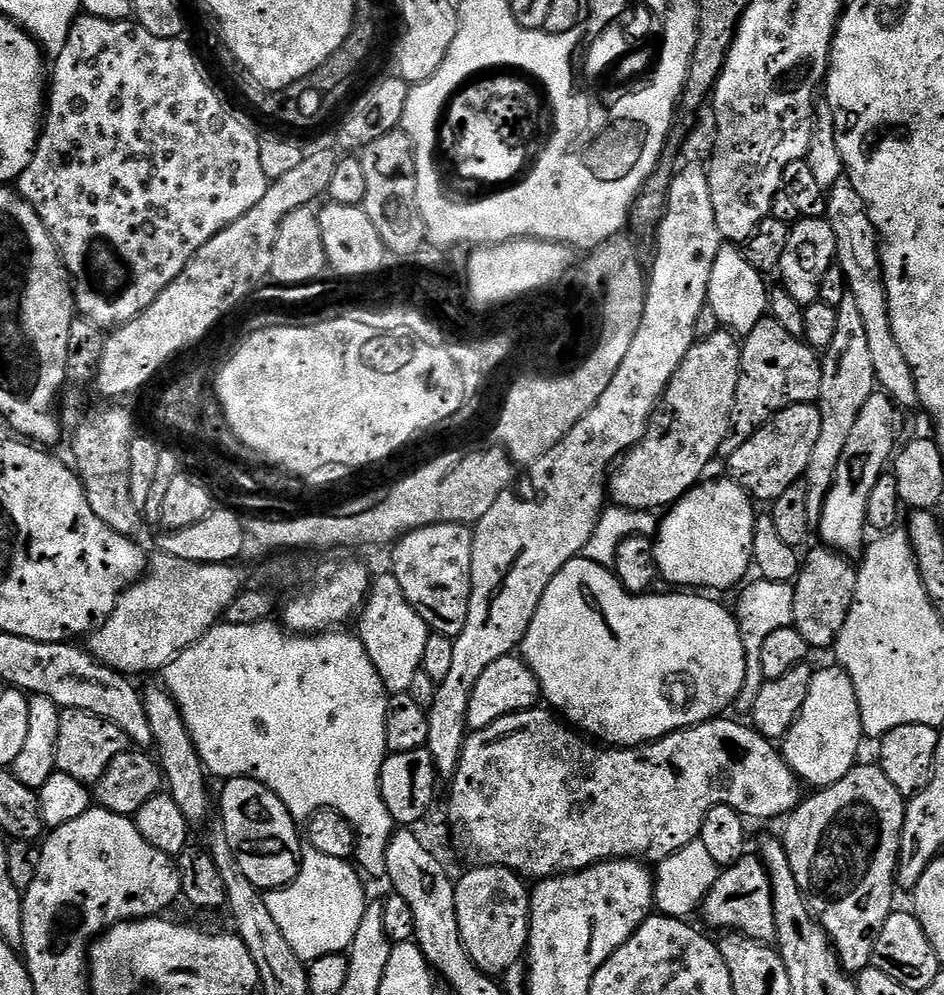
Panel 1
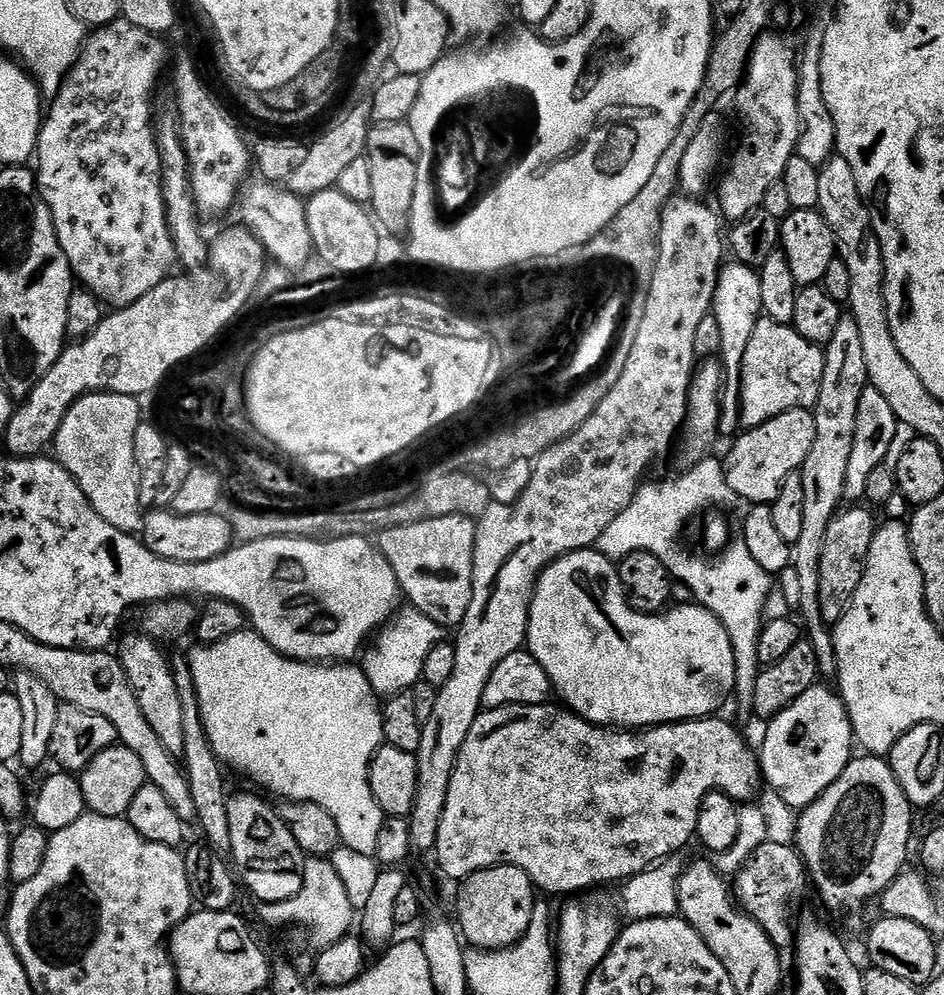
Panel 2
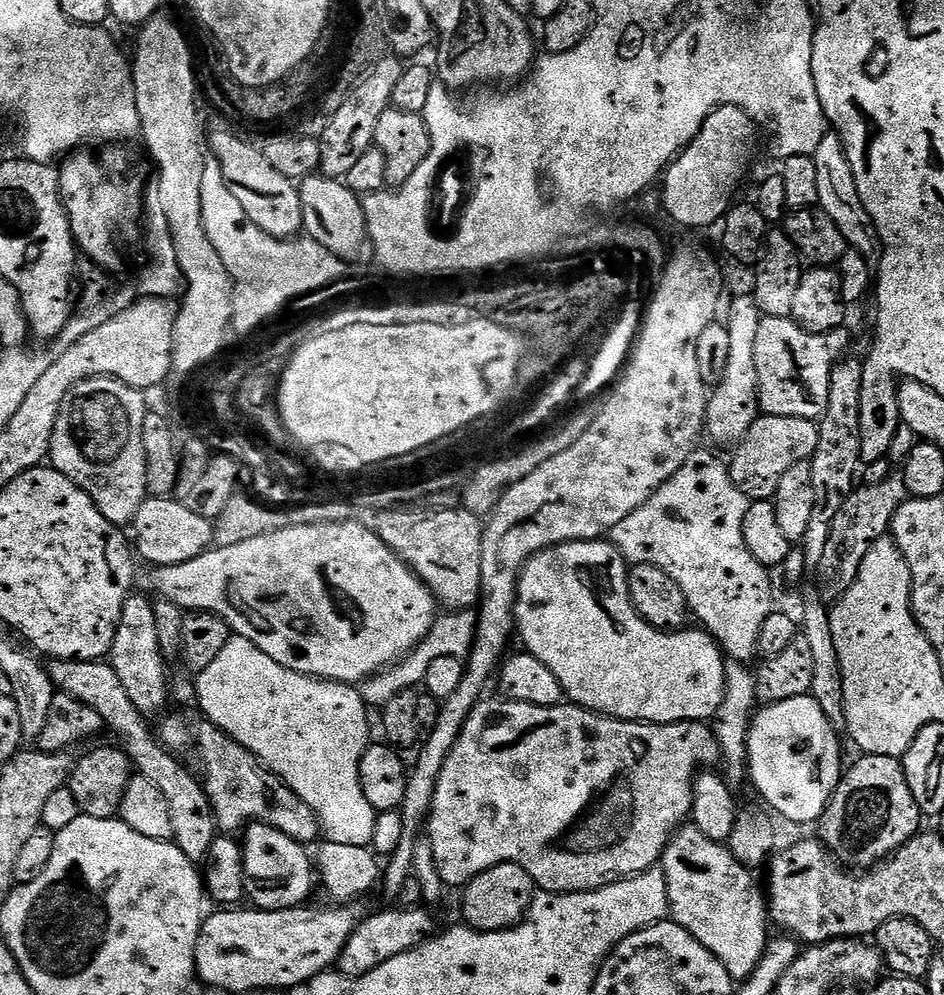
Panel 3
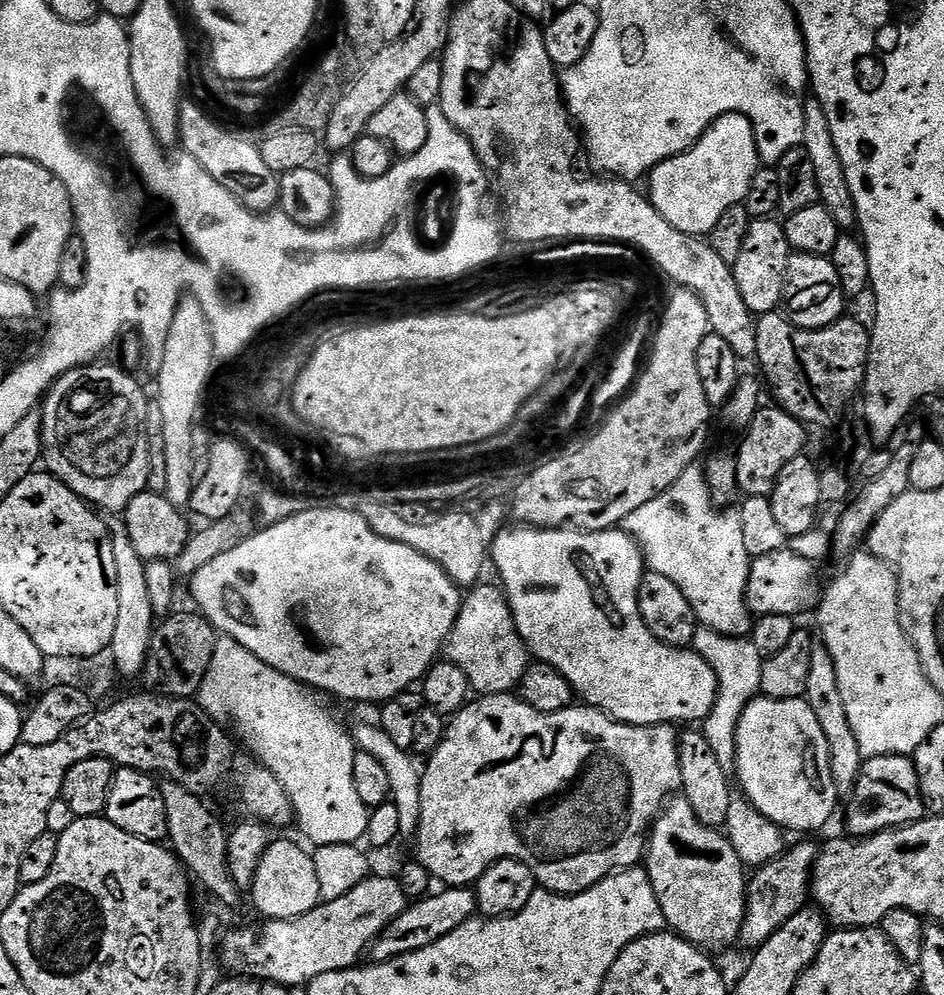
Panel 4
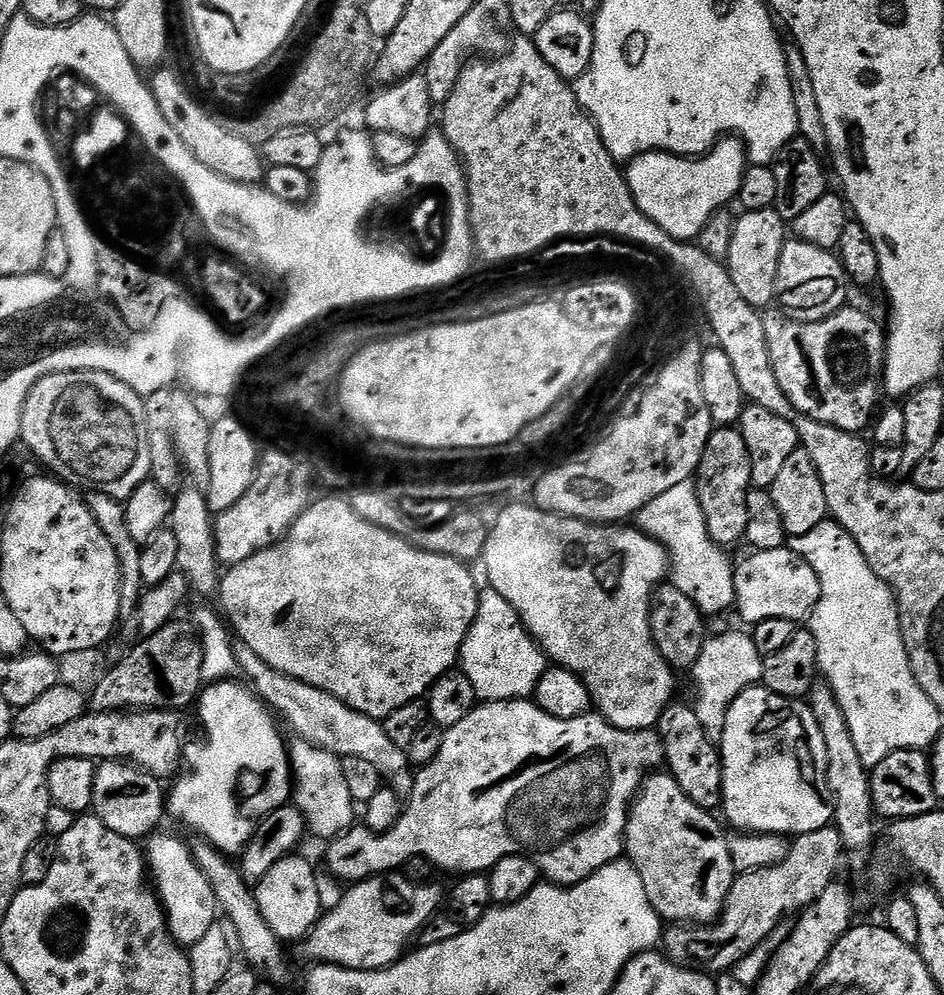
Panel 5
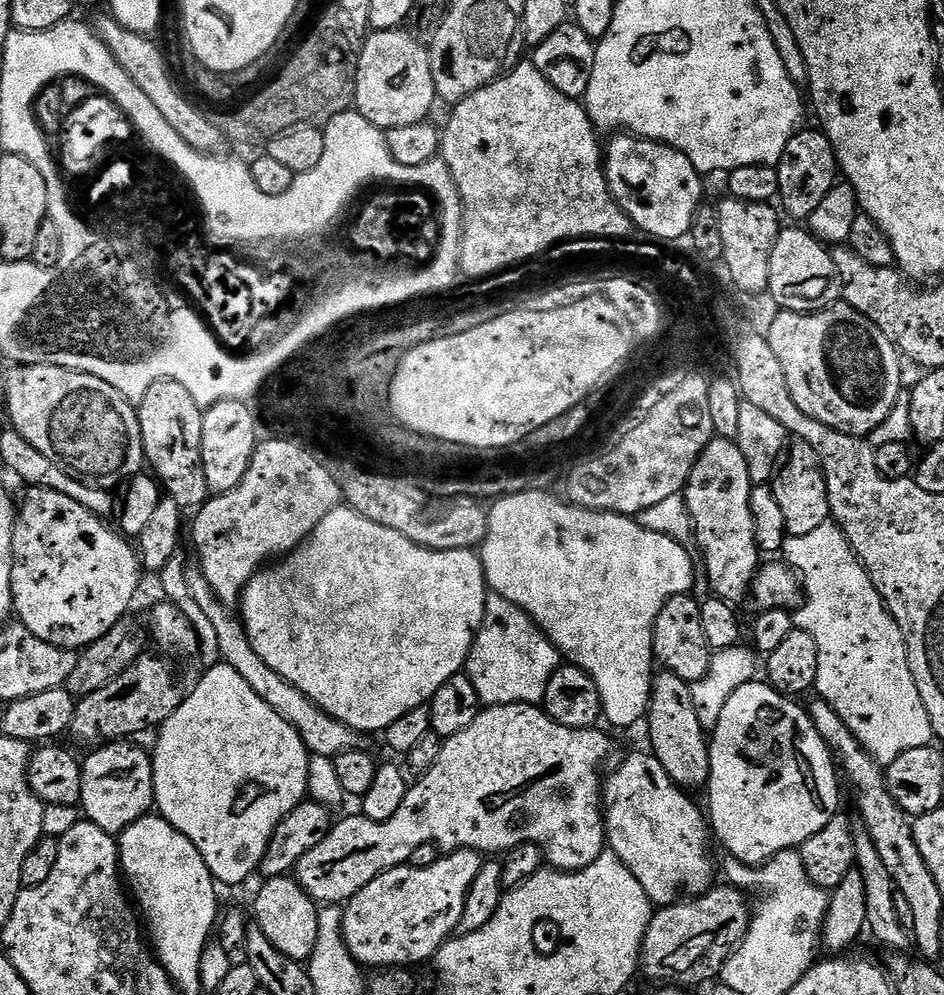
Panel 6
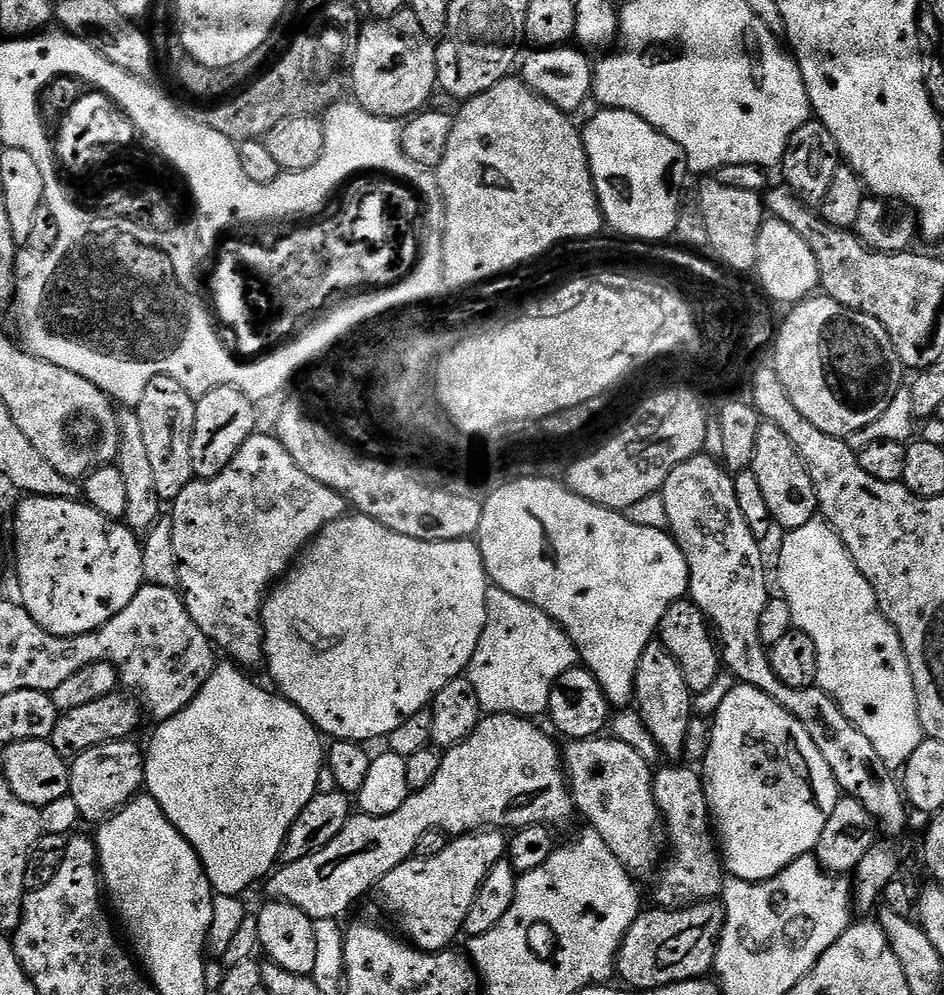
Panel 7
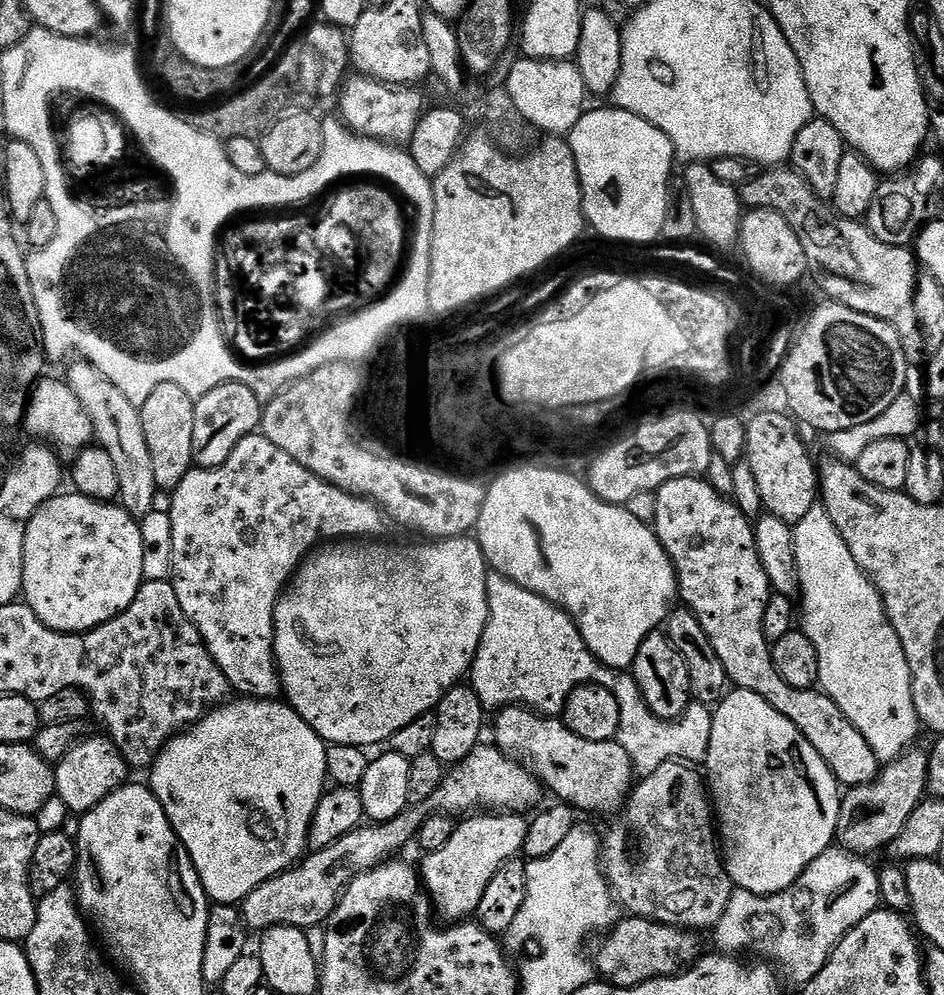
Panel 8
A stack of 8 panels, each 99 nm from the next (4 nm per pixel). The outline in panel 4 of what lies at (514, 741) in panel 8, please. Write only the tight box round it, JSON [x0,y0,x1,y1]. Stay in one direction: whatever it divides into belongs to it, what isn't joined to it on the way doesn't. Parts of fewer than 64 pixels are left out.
[646,798,746,950]

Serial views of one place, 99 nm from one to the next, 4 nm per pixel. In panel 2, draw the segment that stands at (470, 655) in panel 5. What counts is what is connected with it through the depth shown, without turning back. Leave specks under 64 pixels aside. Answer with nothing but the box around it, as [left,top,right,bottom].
[362,606,445,696]

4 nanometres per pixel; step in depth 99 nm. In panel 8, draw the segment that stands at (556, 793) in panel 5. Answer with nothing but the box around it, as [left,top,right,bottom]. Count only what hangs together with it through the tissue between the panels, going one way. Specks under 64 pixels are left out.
[242,746,542,934]

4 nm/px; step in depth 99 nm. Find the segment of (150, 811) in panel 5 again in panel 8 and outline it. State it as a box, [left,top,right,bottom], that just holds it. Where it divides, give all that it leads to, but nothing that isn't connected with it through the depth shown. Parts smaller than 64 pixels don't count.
[55,735,130,814]

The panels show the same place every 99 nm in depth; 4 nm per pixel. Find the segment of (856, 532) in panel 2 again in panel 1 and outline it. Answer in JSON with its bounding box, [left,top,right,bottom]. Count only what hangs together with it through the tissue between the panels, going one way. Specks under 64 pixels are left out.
[791,546,857,649]

